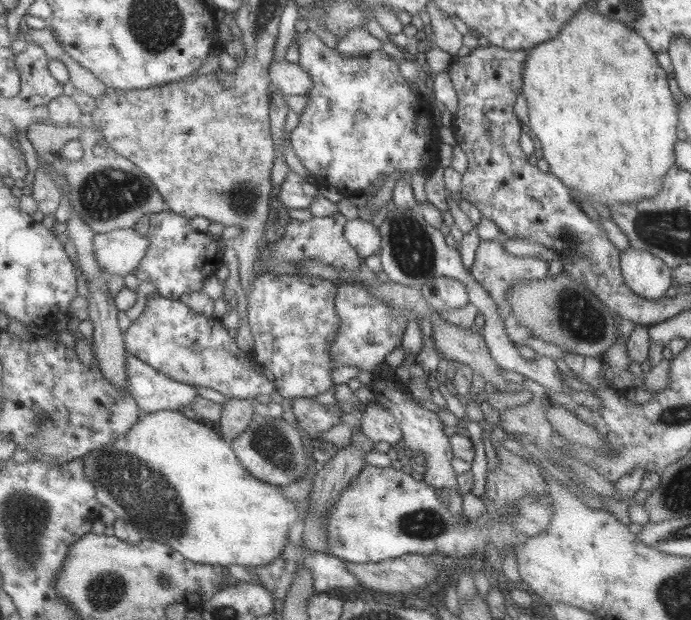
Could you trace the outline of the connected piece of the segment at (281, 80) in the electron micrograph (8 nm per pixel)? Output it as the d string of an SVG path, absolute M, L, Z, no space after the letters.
M275 60L269 68L271 82L285 94L307 95L309 88L313 88L313 77L303 69L299 62L294 64L286 60Z

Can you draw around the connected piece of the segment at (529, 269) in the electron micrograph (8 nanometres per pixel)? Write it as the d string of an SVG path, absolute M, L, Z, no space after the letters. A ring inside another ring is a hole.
M505 238L499 240L480 240L478 248L475 252L473 265L471 266L470 276L482 287L482 290L489 296L497 307L497 313L503 321L505 333L509 337L509 341L513 342L516 348L525 344L525 339L531 337L531 330L527 326L521 326L511 312L509 312L509 304L506 303L504 297L508 294L508 289L515 282L528 282L529 280L541 280L548 277L548 262L541 258L519 257L509 254L503 249L502 242Z

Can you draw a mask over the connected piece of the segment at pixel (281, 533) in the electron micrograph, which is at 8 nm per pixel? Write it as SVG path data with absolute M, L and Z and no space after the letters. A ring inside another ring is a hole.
M180 411L142 413L137 424L115 443L89 453L85 474L97 486L101 502L99 519L104 526L120 517L134 524L145 540L172 546L193 562L201 564L267 565L283 555L289 530L301 514L295 502L283 496L281 487L255 478L237 456L233 443L204 420L191 420Z

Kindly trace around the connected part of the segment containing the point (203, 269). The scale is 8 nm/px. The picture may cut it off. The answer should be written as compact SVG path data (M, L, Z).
M170 210L151 215L149 221L147 236L152 244L136 271L136 279L155 283L159 295L166 298L181 299L185 294L204 290L206 281L223 265L217 237L197 232L188 217Z

